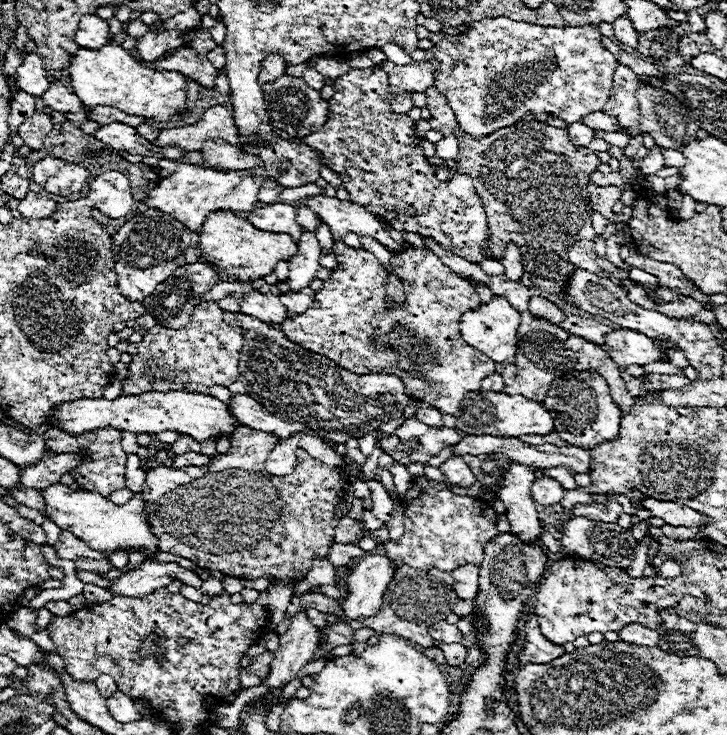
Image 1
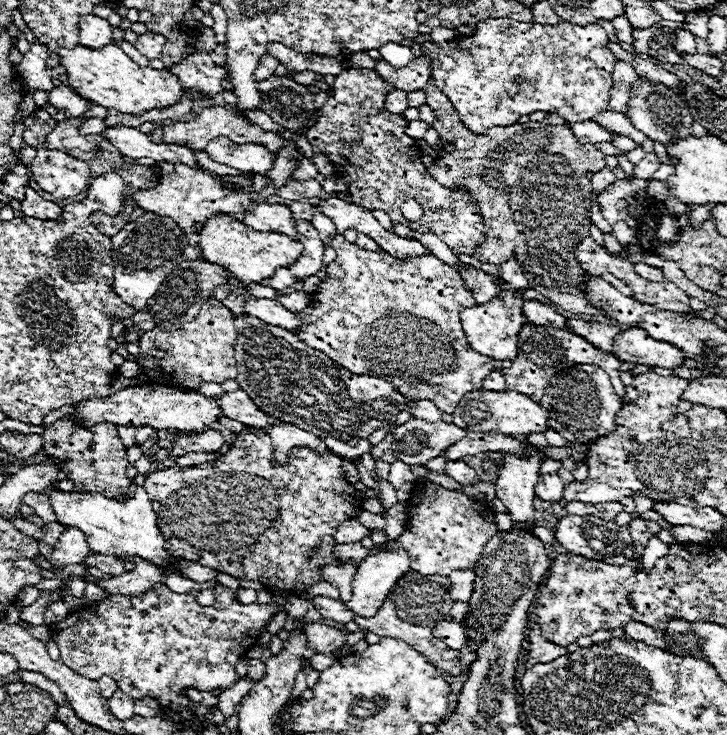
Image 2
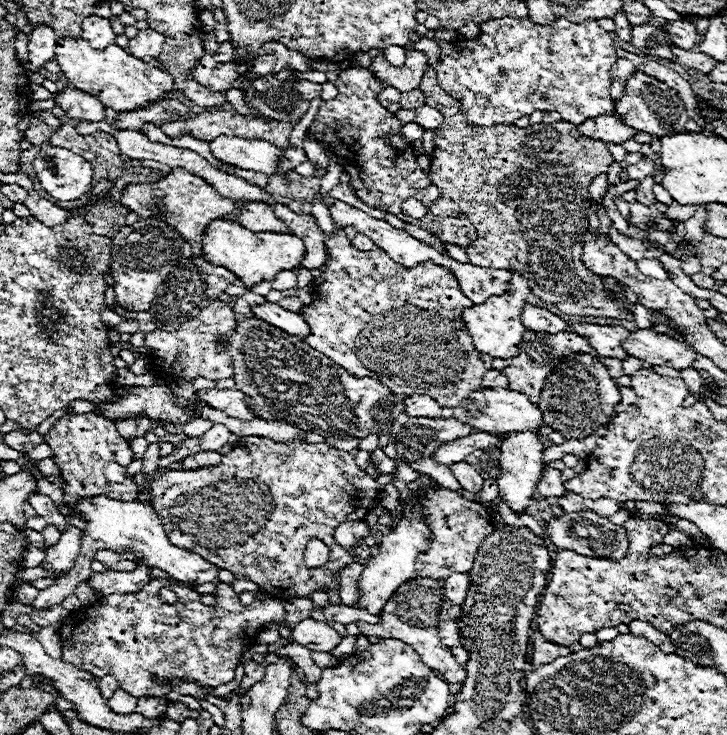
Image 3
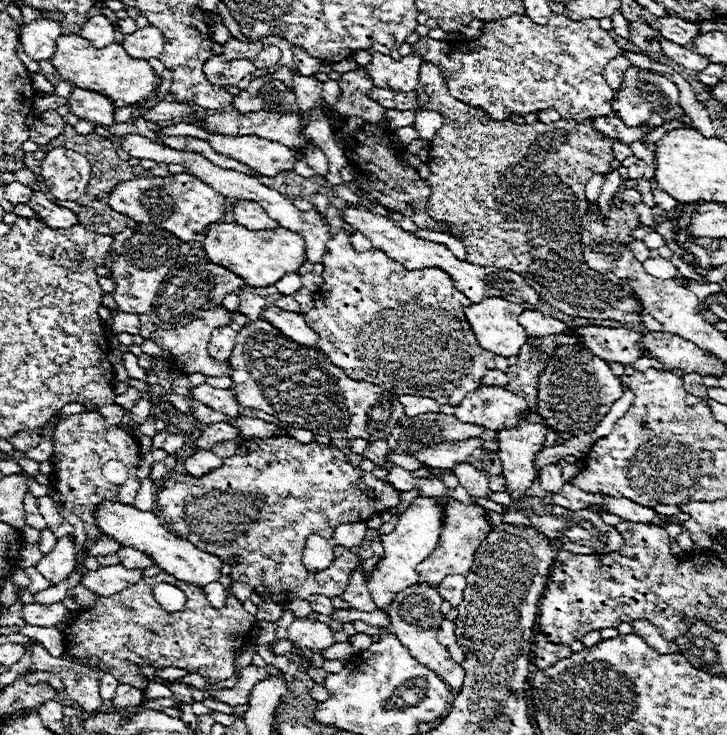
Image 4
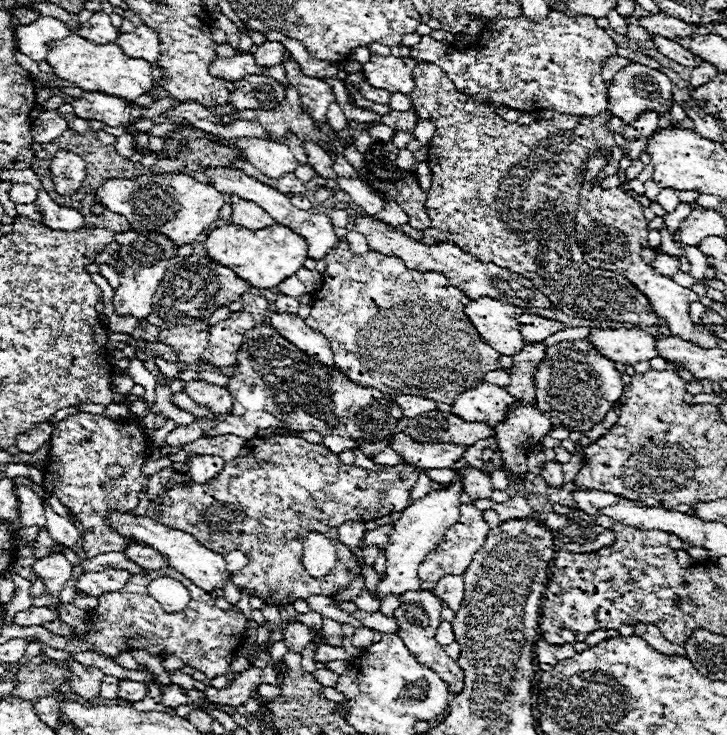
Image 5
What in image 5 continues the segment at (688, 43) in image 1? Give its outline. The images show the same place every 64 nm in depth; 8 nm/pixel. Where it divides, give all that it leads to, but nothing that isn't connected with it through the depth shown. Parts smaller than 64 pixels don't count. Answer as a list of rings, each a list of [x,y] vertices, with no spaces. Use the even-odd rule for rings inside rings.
[[[652,14],[650,18],[642,18],[640,26],[644,26],[652,34],[660,34],[664,38],[680,40],[680,38],[692,38],[696,34],[696,24],[686,24],[678,18],[670,18],[666,14]]]

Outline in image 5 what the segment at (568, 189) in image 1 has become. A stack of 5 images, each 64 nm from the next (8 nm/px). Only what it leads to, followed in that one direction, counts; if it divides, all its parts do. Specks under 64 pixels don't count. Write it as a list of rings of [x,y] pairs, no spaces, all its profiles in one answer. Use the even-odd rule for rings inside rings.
[[[420,62],[414,70],[414,80],[416,80],[416,90],[412,92],[412,104],[414,104],[414,112],[420,118],[432,118],[436,122],[436,134],[430,142],[430,150],[428,150],[428,166],[432,170],[432,184],[428,190],[428,200],[426,200],[426,214],[432,220],[432,228],[426,230],[426,238],[422,242],[426,244],[440,244],[440,242],[454,242],[458,244],[462,250],[468,250],[474,258],[480,258],[482,262],[496,262],[496,266],[504,266],[508,270],[516,270],[516,274],[536,282],[536,288],[552,302],[552,306],[556,310],[562,310],[568,316],[576,316],[576,318],[586,318],[586,320],[612,320],[612,322],[630,322],[634,326],[652,326],[652,324],[660,324],[666,326],[664,320],[656,318],[656,314],[648,308],[648,298],[624,276],[616,274],[616,272],[602,272],[602,270],[594,270],[584,262],[584,254],[576,242],[576,230],[574,230],[574,220],[576,220],[576,210],[580,208],[580,190],[582,190],[582,168],[584,168],[584,158],[590,156],[600,156],[606,152],[612,152],[614,148],[614,134],[608,132],[604,128],[606,120],[612,118],[610,112],[606,114],[598,114],[598,116],[570,116],[570,114],[554,114],[552,120],[536,120],[532,124],[516,124],[516,122],[506,122],[502,120],[496,112],[492,112],[486,104],[478,104],[472,98],[468,98],[466,94],[458,92],[452,82],[448,80],[448,76],[444,74],[444,70],[436,64],[430,62]]]

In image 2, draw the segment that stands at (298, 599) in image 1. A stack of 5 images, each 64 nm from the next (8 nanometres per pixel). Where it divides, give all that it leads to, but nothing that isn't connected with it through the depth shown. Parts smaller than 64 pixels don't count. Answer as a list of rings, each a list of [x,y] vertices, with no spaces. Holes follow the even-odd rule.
[[[314,596],[312,598],[312,606],[324,616],[324,618],[330,618],[334,622],[340,622],[340,624],[346,624],[350,620],[354,620],[354,614],[344,606],[344,602],[340,600],[334,600],[334,598],[328,598],[328,596]],[[284,610],[282,612],[279,612],[265,626],[266,631],[268,631],[272,635],[276,635],[281,629],[284,628],[287,617],[288,614]]]

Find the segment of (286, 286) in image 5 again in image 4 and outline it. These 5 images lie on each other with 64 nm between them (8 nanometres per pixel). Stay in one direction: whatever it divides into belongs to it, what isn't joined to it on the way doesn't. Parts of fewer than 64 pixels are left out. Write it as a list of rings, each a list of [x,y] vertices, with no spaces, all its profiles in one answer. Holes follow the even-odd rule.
[[[286,274],[286,276],[280,278],[280,282],[276,282],[274,286],[276,286],[276,290],[282,292],[282,294],[292,294],[292,292],[296,292],[296,290],[302,288],[302,282],[300,282],[300,276],[298,276],[298,274]]]

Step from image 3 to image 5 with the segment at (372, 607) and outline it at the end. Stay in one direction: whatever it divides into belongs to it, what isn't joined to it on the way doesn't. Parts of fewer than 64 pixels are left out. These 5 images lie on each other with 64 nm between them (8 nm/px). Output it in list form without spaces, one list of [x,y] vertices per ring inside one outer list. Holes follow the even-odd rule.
[[[458,470],[456,478],[452,480],[452,484],[446,484],[444,490],[438,492],[430,492],[420,500],[414,500],[400,516],[400,520],[396,522],[394,530],[388,536],[388,544],[386,544],[386,576],[378,582],[376,588],[376,598],[382,600],[388,594],[402,594],[406,590],[420,590],[420,580],[418,580],[418,566],[420,562],[432,552],[432,548],[438,546],[440,538],[444,536],[444,530],[448,526],[452,526],[458,518],[458,496],[464,490],[462,480]]]

